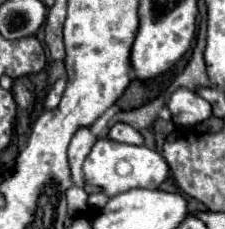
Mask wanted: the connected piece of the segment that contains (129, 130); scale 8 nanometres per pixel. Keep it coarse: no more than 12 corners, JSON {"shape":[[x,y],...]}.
{"shape":[[115,123],[107,139],[141,145],[143,137],[125,123]]}

